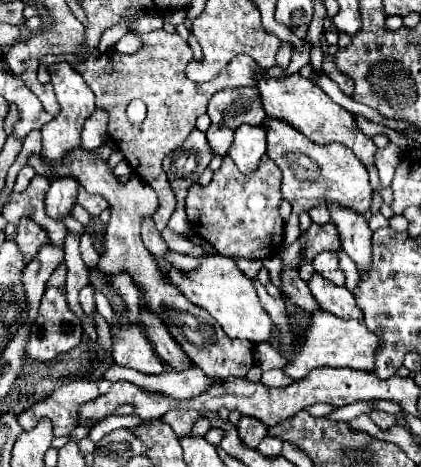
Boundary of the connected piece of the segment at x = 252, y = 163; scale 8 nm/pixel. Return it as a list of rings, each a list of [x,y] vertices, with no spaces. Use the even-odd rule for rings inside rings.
[[[241,125],[241,129],[235,131],[235,141],[227,155],[233,159],[233,163],[239,167],[243,175],[249,175],[257,171],[257,165],[265,155],[265,147],[267,147],[265,129]]]

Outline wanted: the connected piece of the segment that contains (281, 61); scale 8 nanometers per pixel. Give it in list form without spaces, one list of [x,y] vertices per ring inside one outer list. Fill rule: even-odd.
[[[283,41],[283,43],[281,43],[281,49],[277,51],[277,65],[285,69],[285,67],[289,65],[289,61],[291,61],[291,53],[293,53],[293,47],[291,47],[291,43]]]

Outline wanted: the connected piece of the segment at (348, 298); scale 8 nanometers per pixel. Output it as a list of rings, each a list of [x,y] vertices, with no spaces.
[[[313,275],[313,279],[309,281],[309,289],[323,311],[329,311],[345,321],[349,319],[363,321],[363,313],[361,309],[357,309],[357,303],[353,301],[353,295],[347,287],[329,285],[329,281],[325,281],[323,277]]]

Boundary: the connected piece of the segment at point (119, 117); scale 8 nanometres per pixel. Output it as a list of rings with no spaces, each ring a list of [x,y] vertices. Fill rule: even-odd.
[[[157,29],[143,35],[143,47],[133,55],[109,51],[99,53],[97,59],[87,59],[79,65],[73,65],[95,93],[95,105],[109,111],[107,133],[111,141],[119,147],[133,171],[159,195],[159,209],[153,215],[155,227],[159,231],[167,227],[167,221],[175,211],[175,197],[161,167],[165,155],[183,145],[183,141],[195,129],[197,117],[207,111],[207,103],[217,91],[227,87],[253,87],[253,81],[261,77],[261,73],[257,73],[259,65],[255,61],[249,61],[247,57],[235,57],[215,79],[207,83],[193,83],[185,75],[189,59],[193,59],[193,51],[185,39],[181,39],[177,33],[171,35],[163,29]],[[133,99],[141,99],[147,105],[147,117],[139,125],[129,123],[125,113],[129,101]]]

